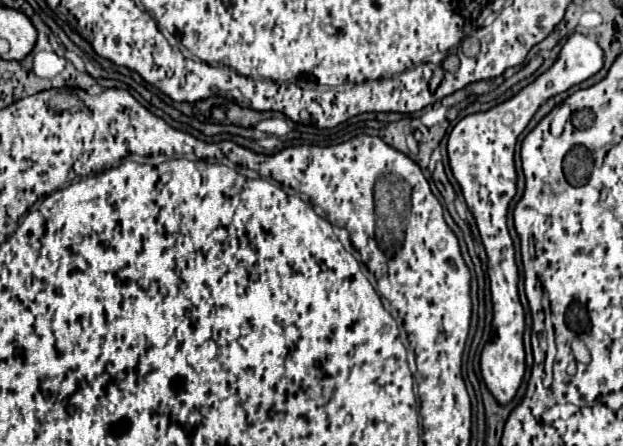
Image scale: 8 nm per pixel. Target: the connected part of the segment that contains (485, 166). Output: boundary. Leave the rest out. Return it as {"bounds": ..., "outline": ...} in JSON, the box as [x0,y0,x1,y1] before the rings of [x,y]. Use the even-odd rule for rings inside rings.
{"bounds":[447,33,603,405],"outline":[[[571,33],[555,59],[555,63],[541,73],[533,83],[523,87],[511,99],[495,105],[485,113],[471,113],[463,117],[449,133],[447,153],[449,153],[449,167],[453,177],[457,179],[463,197],[467,201],[469,211],[477,221],[477,229],[481,235],[481,243],[487,251],[487,265],[489,265],[489,279],[491,279],[491,303],[493,303],[493,327],[495,339],[483,347],[481,353],[481,375],[489,391],[495,399],[505,405],[517,393],[523,373],[525,373],[525,350],[523,333],[525,330],[525,315],[523,305],[517,293],[517,265],[515,265],[515,251],[513,241],[507,231],[507,207],[515,195],[515,141],[519,133],[527,127],[535,111],[539,109],[541,101],[567,91],[569,87],[589,79],[603,67],[603,51],[597,41],[589,35]]]}

